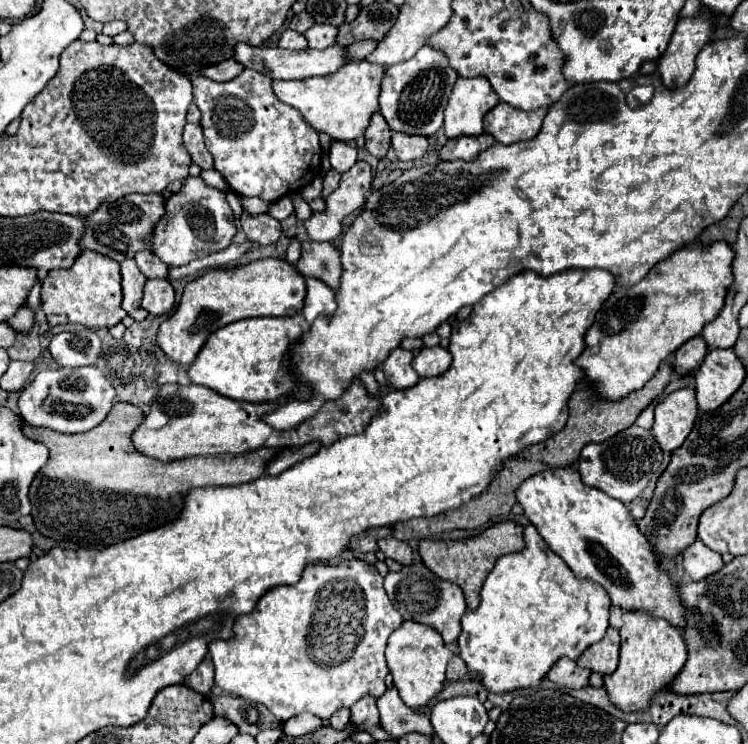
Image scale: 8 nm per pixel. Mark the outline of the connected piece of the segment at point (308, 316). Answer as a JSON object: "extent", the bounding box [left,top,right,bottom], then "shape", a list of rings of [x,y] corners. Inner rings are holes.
{"extent":[303,278,337,324],"shape":[[[307,278],[305,284],[307,284],[307,296],[305,296],[305,308],[303,308],[305,320],[311,324],[317,316],[333,316],[337,308],[335,292],[327,284],[315,278]]]}

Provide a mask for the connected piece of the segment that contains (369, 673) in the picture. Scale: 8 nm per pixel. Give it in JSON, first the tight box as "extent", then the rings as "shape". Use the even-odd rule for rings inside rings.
{"extent":[209,558,403,722],"shape":[[[357,558],[341,560],[339,564],[307,564],[297,584],[271,588],[259,598],[250,614],[236,620],[231,638],[209,644],[215,664],[215,688],[267,706],[281,722],[301,712],[329,720],[339,708],[349,708],[367,694],[379,698],[385,692],[385,676],[389,674],[385,644],[389,634],[403,622],[383,588],[383,576],[373,564]],[[307,636],[311,636],[311,656],[303,652],[307,648]]]}

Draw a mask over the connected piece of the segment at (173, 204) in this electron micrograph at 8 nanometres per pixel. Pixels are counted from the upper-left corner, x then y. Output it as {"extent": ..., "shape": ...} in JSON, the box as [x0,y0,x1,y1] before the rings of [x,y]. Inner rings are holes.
{"extent":[151,178,235,266],"shape":[[[187,178],[179,192],[165,200],[165,214],[157,220],[151,234],[151,252],[167,266],[183,266],[207,252],[225,250],[235,236],[235,218],[225,200],[225,192],[211,188],[203,178]]]}

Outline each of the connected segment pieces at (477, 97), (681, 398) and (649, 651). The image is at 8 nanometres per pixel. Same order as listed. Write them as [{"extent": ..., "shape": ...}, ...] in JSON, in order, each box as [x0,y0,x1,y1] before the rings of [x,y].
[{"extent":[445,76,499,138],"shape":[[[477,76],[473,80],[459,78],[453,86],[449,104],[445,108],[445,134],[447,138],[477,136],[483,132],[483,116],[499,104],[491,84]]]},{"extent":[651,388,697,452],"shape":[[[693,388],[671,392],[655,406],[655,422],[651,430],[665,452],[673,452],[685,442],[693,430],[697,410]]]},{"extent":[603,612,687,712],"shape":[[[623,612],[621,634],[621,658],[619,666],[613,674],[603,676],[607,694],[611,702],[623,712],[645,710],[649,706],[649,698],[669,686],[673,678],[681,672],[687,650],[683,642],[683,632],[669,624],[663,618],[653,618],[647,612]]]}]

